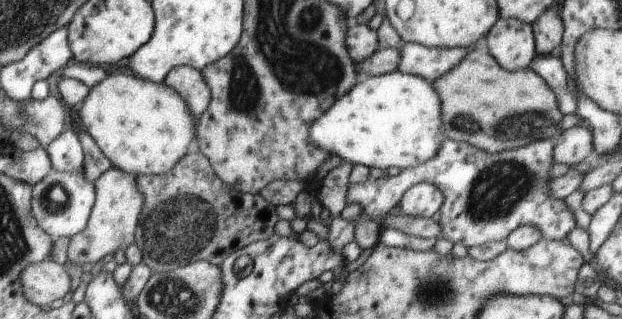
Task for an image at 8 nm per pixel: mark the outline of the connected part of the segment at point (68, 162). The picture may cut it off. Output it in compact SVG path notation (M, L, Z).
M64 127L64 131L56 137L47 147L48 155L51 155L52 165L59 172L82 171L84 165L84 152L82 140L78 131L70 127Z

